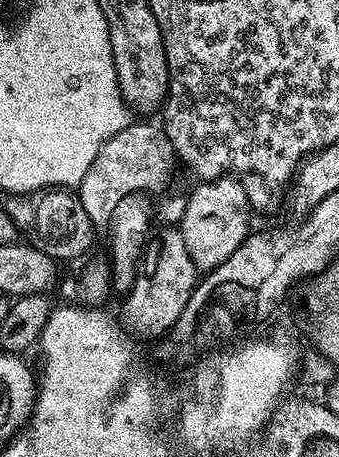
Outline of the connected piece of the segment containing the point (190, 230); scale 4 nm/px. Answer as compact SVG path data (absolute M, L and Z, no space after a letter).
M232 175L221 176L218 180L206 180L196 185L194 190L185 200L185 212L179 221L183 234L183 242L187 242L187 254L191 254L191 262L202 273L218 268L243 241L249 239L249 215L251 209L249 199L243 186Z

